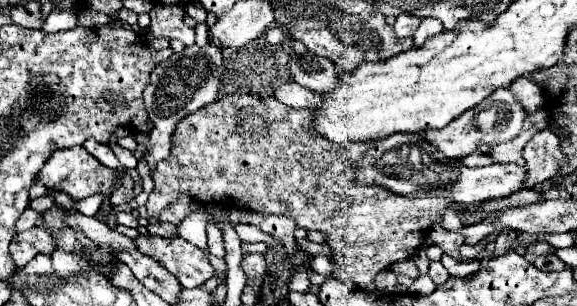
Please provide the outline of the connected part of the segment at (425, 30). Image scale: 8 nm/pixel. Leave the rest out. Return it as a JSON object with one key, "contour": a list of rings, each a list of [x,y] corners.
{"contour":[[[424,18],[424,20],[422,20],[422,24],[418,26],[416,34],[412,36],[412,38],[414,38],[414,46],[424,44],[424,42],[426,42],[430,36],[440,34],[442,30],[444,30],[444,26],[442,26],[438,20],[434,20],[434,18]]]}

